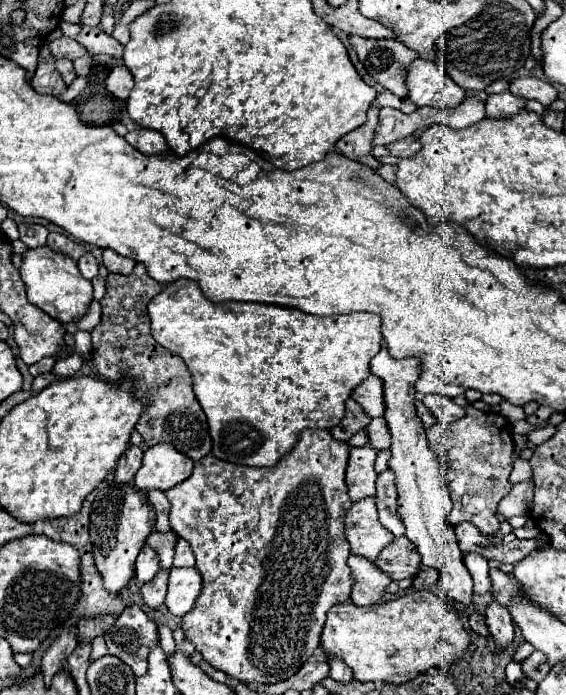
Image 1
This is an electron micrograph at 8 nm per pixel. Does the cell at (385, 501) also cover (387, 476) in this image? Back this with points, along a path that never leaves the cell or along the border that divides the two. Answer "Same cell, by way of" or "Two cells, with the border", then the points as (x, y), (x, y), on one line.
Same cell, by way of (380, 489)

